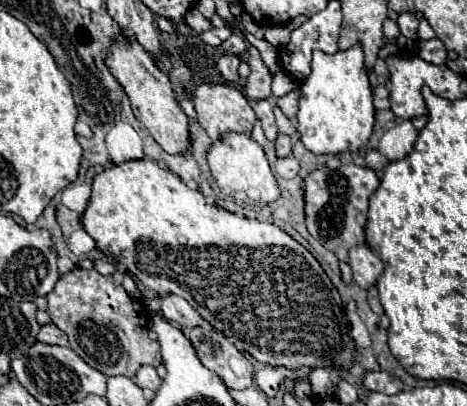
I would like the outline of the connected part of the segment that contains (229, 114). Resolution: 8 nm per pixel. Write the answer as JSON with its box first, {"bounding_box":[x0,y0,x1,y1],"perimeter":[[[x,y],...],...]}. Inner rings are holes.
{"bounding_box":[194,83,256,139],"perimeter":[[[202,83],[194,91],[198,123],[210,139],[220,139],[226,131],[250,133],[256,115],[248,99],[230,83]]]}

